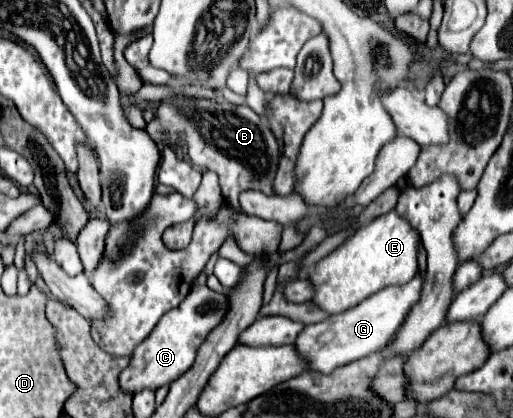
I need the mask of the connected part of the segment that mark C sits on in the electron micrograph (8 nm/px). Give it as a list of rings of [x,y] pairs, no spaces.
[[[194,284],[192,292],[186,296],[184,304],[180,304],[180,308],[176,308],[172,312],[166,312],[164,320],[160,320],[160,324],[156,324],[156,328],[150,332],[148,340],[144,340],[142,344],[138,344],[134,348],[130,364],[120,372],[120,378],[118,378],[120,388],[128,394],[136,394],[142,388],[156,390],[164,384],[174,382],[178,376],[182,376],[192,366],[198,346],[204,342],[208,332],[216,324],[220,324],[226,310],[228,310],[226,292],[218,294],[206,286]]]

